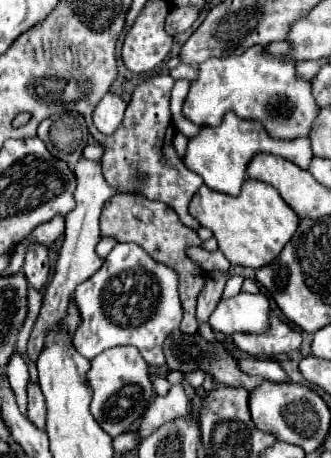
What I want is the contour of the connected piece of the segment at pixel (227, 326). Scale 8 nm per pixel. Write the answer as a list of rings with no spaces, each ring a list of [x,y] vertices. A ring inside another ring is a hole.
[[[241,291],[239,295],[221,299],[217,303],[217,309],[211,313],[209,323],[211,323],[211,327],[215,331],[221,331],[225,335],[233,335],[237,331],[243,331],[243,333],[263,333],[269,327],[267,319],[269,319],[269,299],[263,293],[249,295],[249,293]]]

